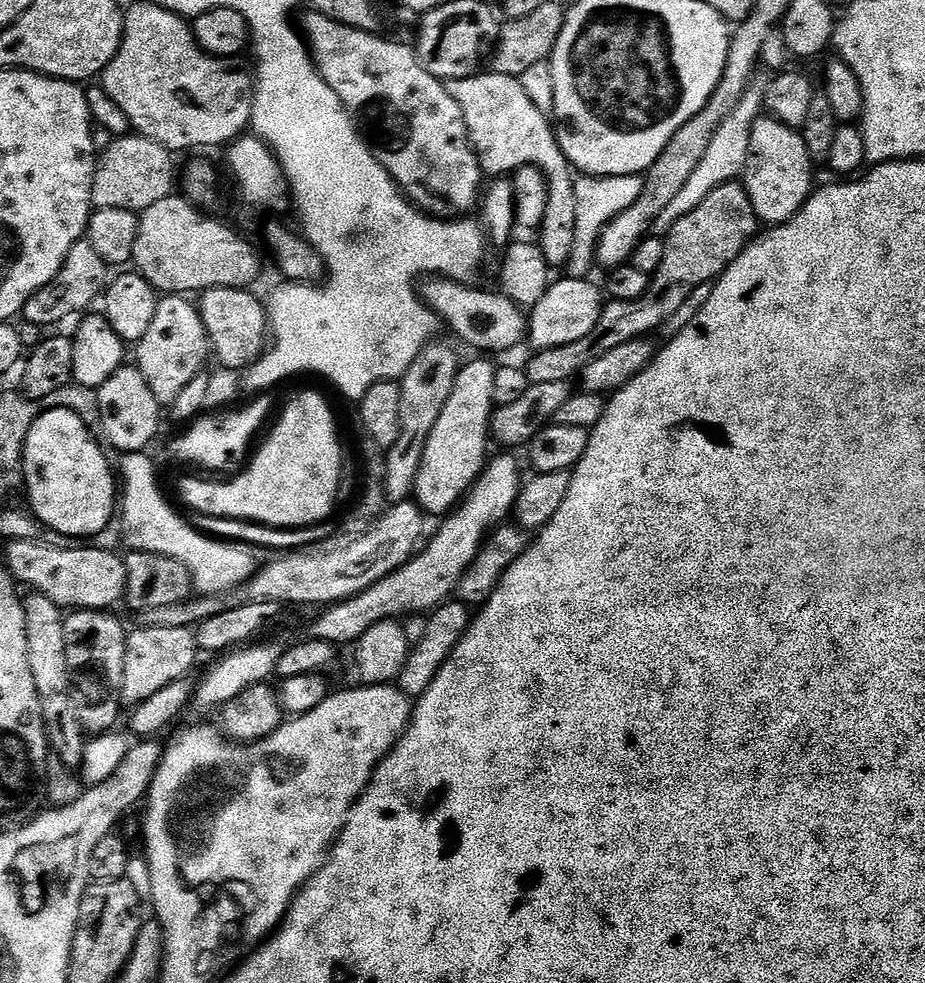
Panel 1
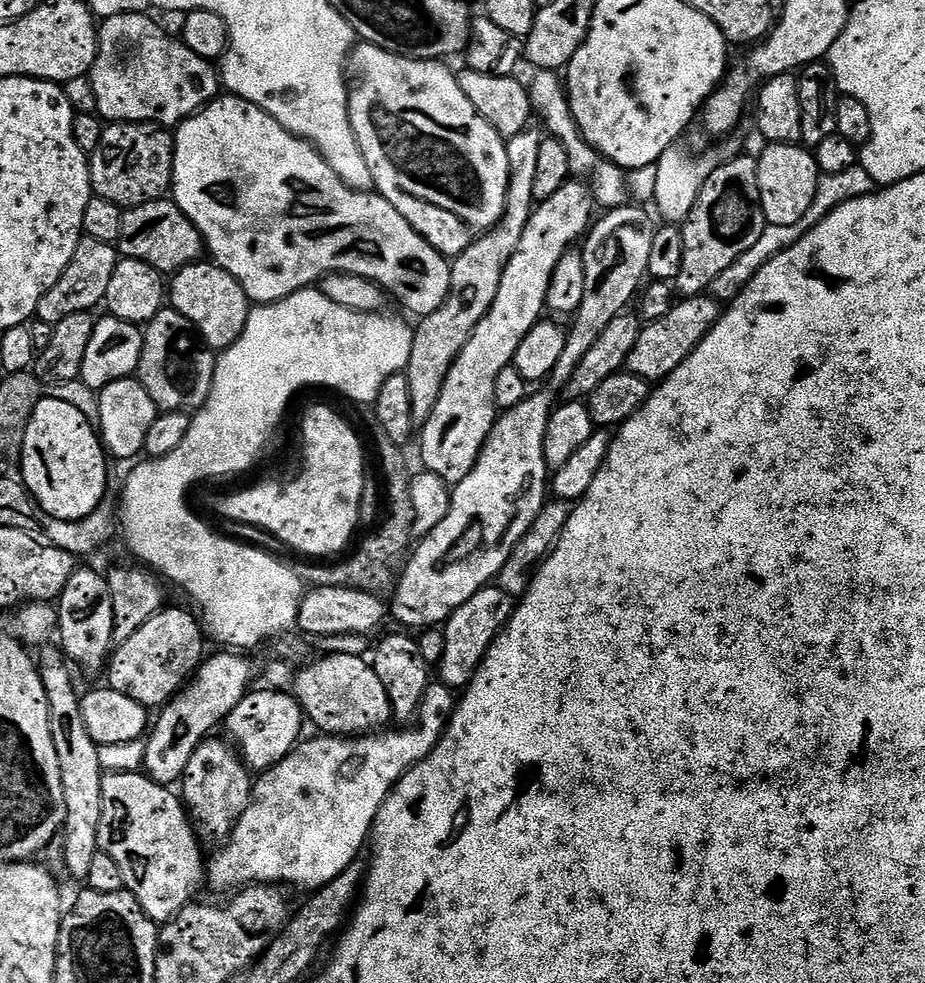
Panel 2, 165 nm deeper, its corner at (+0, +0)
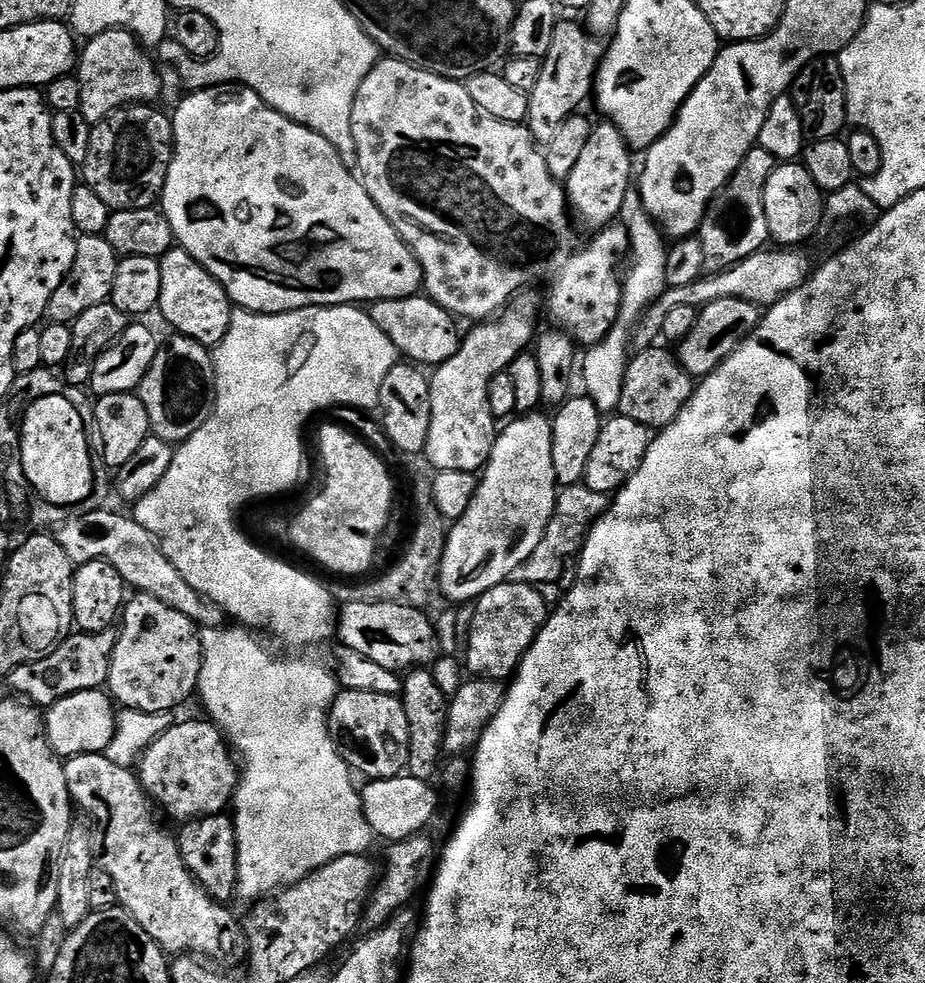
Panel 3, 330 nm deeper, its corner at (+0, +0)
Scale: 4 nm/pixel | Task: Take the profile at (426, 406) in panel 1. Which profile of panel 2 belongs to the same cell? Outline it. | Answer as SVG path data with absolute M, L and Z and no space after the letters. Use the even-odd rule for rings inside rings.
M529 126L507 137L506 158L510 161L510 186L506 190L506 210L502 218L486 235L477 236L471 246L451 261L450 294L446 302L442 302L434 314L423 317L415 325L406 375L410 382L410 410L418 426L423 426L430 414L434 414L434 406L438 406L438 397L442 394L442 386L446 386L452 364L458 354L462 354L466 342L470 342L478 322L482 322L490 310L498 294L498 286L502 286L502 274L510 258L514 258L514 250L518 250L526 222L530 222L532 217L532 209L537 203L534 198L534 177L538 167L538 152L542 147L541 129L535 127Z

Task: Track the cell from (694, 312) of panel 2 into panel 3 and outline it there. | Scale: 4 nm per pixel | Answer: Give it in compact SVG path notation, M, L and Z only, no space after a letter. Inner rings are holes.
M718 298L718 302L710 302L699 309L696 321L686 334L686 338L678 345L680 365L694 378L708 376L760 325L761 309L757 305L746 302L742 298Z

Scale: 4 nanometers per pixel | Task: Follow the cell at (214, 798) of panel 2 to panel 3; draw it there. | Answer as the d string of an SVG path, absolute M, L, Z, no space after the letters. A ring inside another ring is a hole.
M228 814L205 816L203 820L187 821L181 828L184 829L178 832L178 843L186 870L190 870L197 884L202 885L217 904L227 905L228 899L238 892L238 846L233 817Z

